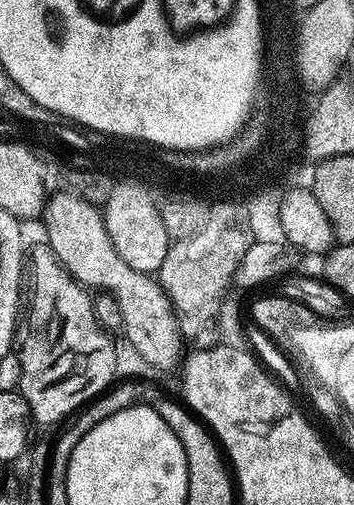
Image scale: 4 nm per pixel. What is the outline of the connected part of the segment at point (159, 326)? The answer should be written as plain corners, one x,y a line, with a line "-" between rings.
61,189
55,196
46,200
41,212
41,220
47,226
46,246
50,247
52,253
59,258
59,264
68,271
75,279
75,282
84,288
92,289
99,293
106,293
115,298
117,305
121,308
121,321
123,322
122,334
126,342
129,342
141,353
141,357
148,366
167,367
170,363
178,364
181,359
179,350
185,347
184,340
179,333
179,327
175,324
175,313
171,309
171,302
167,299
167,294
163,292
163,287
158,278
141,273
137,269
129,269
125,261
113,249
113,241
109,241
109,233
105,229
102,210
98,206
83,199
77,194
72,194
67,189

